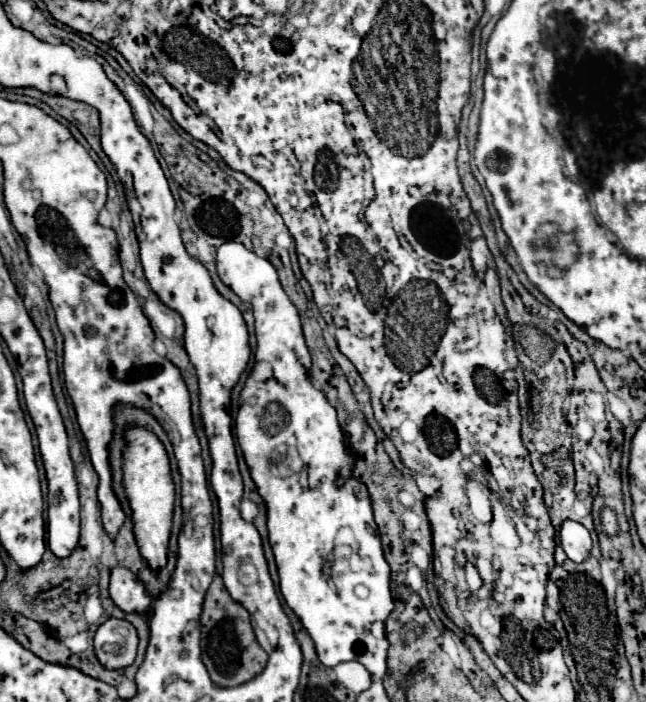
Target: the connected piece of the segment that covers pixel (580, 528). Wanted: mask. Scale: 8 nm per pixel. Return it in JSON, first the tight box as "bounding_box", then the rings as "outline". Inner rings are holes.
{"bounding_box":[559,520,591,562],"outline":[[[565,520],[559,528],[559,540],[567,558],[571,558],[573,562],[583,562],[591,552],[589,530],[579,522]]]}

